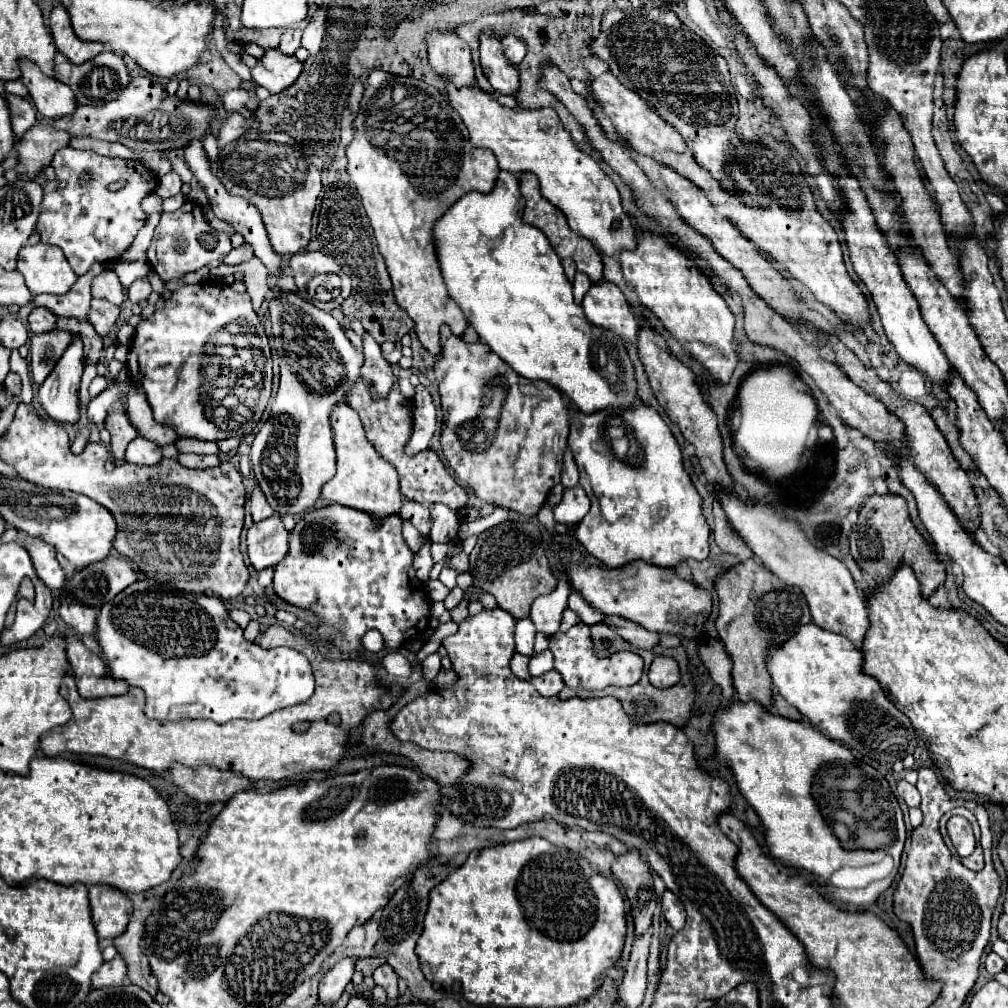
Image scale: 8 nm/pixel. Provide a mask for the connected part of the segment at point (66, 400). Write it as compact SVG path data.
M75 337L49 377L39 385L39 401L45 413L59 423L77 423L81 417L79 381L83 367L83 343L79 337Z

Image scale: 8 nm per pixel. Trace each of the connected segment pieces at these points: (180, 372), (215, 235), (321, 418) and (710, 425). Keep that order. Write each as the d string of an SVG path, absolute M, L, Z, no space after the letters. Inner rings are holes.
M225 283L181 285L151 319L137 325L131 343L131 361L127 363L131 379L147 393L153 415L163 425L173 425L181 437L197 437L217 441L225 437L241 437L255 431L267 401L271 397L271 351L261 319L251 305L249 293L237 293Z
M187 201L179 211L163 213L159 225L155 227L153 241L147 249L147 261L151 269L161 277L161 281L183 277L189 271L197 271L209 263L221 263L231 251L231 239L225 231L215 231L203 217L197 203Z
M281 291L281 301L273 299L269 305L269 317L273 327L273 351L279 353L279 389L275 401L267 409L267 419L257 429L251 445L251 465L259 487L263 489L267 503L281 517L285 515L303 515L321 495L321 487L335 475L335 445L329 425L329 415L335 403L343 399L347 387L359 377L361 365L365 361L363 351L357 355L351 353L351 341L341 331L339 321L311 303L305 303L295 293Z
M643 321L643 325L639 327L637 351L639 351L639 359L645 367L645 373L649 377L649 383L651 383L651 389L653 389L657 401L667 411L669 419L679 425L679 429L683 431L683 437L689 443L693 443L695 455L701 461L705 477L709 481L723 483L723 487L733 487L727 467L723 463L723 443L721 443L721 435L717 429L717 417L711 411L711 407L705 403L705 399L701 397L701 391L699 391L693 371L671 353L665 339L661 335L657 335L647 321Z

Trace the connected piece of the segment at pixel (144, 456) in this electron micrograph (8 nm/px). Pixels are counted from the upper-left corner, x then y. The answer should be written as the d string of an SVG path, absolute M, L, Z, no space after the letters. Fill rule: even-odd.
M137 435L125 451L125 461L127 463L135 463L135 465L151 465L151 463L159 463L161 455L161 447L157 443L153 443L151 439L145 439L141 435Z

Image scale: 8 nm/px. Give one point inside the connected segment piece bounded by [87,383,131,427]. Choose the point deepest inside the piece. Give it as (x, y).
(101, 405)

